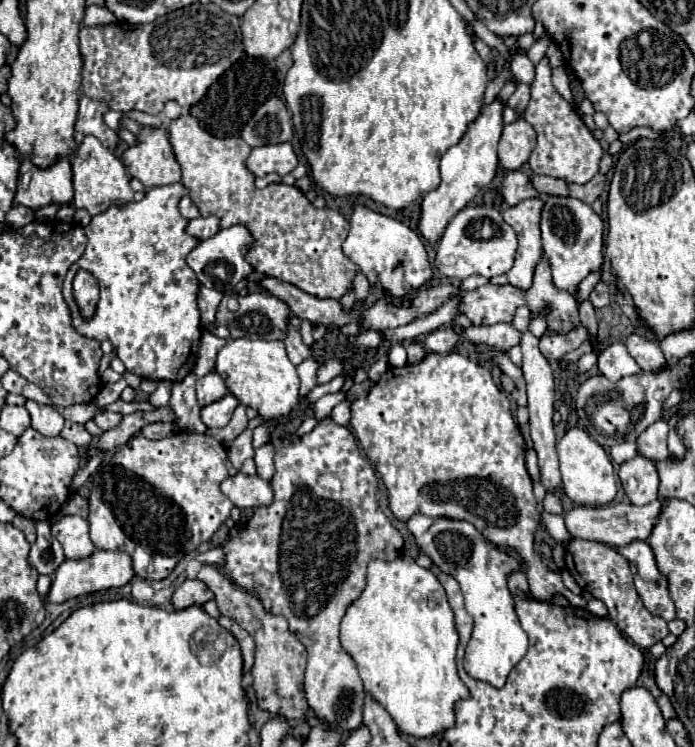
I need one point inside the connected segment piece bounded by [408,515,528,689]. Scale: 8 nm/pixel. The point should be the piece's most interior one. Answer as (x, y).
(498, 642)

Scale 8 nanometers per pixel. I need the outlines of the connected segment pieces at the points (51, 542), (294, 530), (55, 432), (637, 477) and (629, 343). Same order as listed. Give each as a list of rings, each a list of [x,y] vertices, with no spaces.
[[[36,521],[36,535],[36,543],[30,549],[30,565],[36,567],[40,575],[54,575],[66,559],[62,545],[52,537],[48,521]]]
[[[324,417],[310,433],[300,439],[272,441],[276,445],[276,473],[270,481],[274,489],[274,503],[270,507],[258,507],[252,519],[242,529],[238,529],[234,537],[228,539],[224,545],[224,573],[238,587],[254,593],[260,601],[264,601],[266,611],[284,615],[288,619],[290,631],[296,633],[296,637],[308,649],[304,689],[310,707],[330,725],[342,731],[354,731],[362,725],[362,697],[366,697],[366,693],[356,661],[342,649],[338,641],[338,629],[346,607],[350,601],[360,597],[366,585],[368,561],[378,557],[390,561],[398,557],[402,549],[402,535],[378,505],[376,471],[360,453],[350,429],[336,425],[332,417]]]
[[[26,401],[26,409],[32,417],[32,427],[40,431],[44,437],[58,437],[62,427],[64,427],[64,417],[48,407],[48,405],[38,405],[34,401]]]
[[[636,455],[620,465],[618,477],[632,505],[648,505],[658,499],[658,473],[650,459]]]
[[[632,333],[626,339],[626,347],[628,347],[628,353],[642,367],[642,371],[660,373],[666,367],[666,357],[664,357],[664,353],[660,349],[658,339],[650,339],[646,335]]]

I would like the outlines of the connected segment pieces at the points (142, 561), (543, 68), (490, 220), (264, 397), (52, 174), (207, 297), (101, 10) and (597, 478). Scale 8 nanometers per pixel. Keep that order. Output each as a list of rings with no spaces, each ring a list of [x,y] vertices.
[[[174,433],[164,439],[146,439],[134,435],[126,447],[118,449],[110,461],[102,463],[92,477],[90,491],[90,539],[96,549],[126,551],[134,559],[134,571],[148,581],[160,581],[192,553],[200,543],[212,539],[220,525],[230,517],[234,503],[220,491],[220,483],[228,479],[226,447],[210,435],[200,433]]]
[[[544,57],[536,65],[536,79],[532,81],[532,97],[522,113],[524,119],[534,127],[538,133],[536,149],[530,155],[530,169],[536,175],[550,175],[564,179],[568,183],[584,185],[598,173],[598,163],[604,155],[600,143],[592,137],[590,129],[584,125],[580,115],[570,107],[570,103],[554,89],[550,81],[550,63]]]
[[[466,207],[454,215],[448,223],[438,249],[434,265],[442,277],[448,279],[466,279],[470,275],[494,277],[502,275],[514,263],[514,253],[518,247],[516,233],[510,225],[504,223],[502,215],[492,207]]]
[[[228,339],[228,343],[216,355],[214,371],[222,375],[226,387],[242,405],[256,409],[264,419],[286,417],[298,407],[300,379],[280,341]]]
[[[58,157],[48,169],[36,169],[32,159],[26,159],[20,165],[18,191],[14,197],[16,205],[26,205],[30,209],[40,209],[50,203],[64,205],[72,201],[72,167],[68,157]]]
[[[200,287],[200,293],[198,293],[198,307],[200,307],[200,321],[202,325],[206,323],[212,323],[216,319],[216,311],[218,311],[218,305],[222,301],[222,293],[216,291],[216,289],[206,289],[206,287]]]
[[[90,5],[86,9],[86,17],[82,21],[84,27],[102,27],[102,25],[112,25],[112,23],[116,23],[114,13],[110,13],[106,7],[96,7],[96,5]]]
[[[568,429],[566,435],[556,443],[558,459],[560,459],[560,473],[562,473],[562,489],[574,505],[588,505],[600,507],[610,505],[616,497],[616,481],[614,481],[614,467],[606,451],[582,429]]]

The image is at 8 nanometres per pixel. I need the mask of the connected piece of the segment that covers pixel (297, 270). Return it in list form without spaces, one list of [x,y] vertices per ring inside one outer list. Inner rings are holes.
[[[188,111],[170,121],[166,131],[176,161],[182,167],[182,183],[198,211],[204,217],[220,217],[220,227],[244,225],[254,235],[256,245],[246,259],[258,273],[292,283],[322,299],[340,299],[352,289],[356,265],[342,253],[342,241],[350,225],[338,211],[328,207],[316,209],[298,187],[284,183],[258,189],[254,175],[246,167],[250,145],[242,137],[218,139],[210,135]]]

